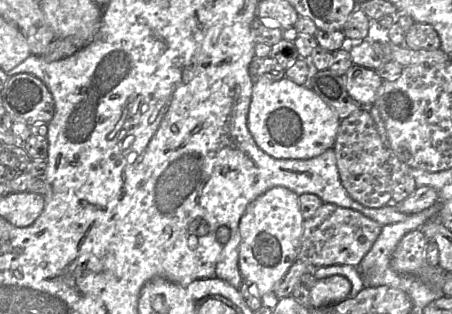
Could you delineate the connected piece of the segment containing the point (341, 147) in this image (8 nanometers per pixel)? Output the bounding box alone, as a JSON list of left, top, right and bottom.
[333,108,409,208]

